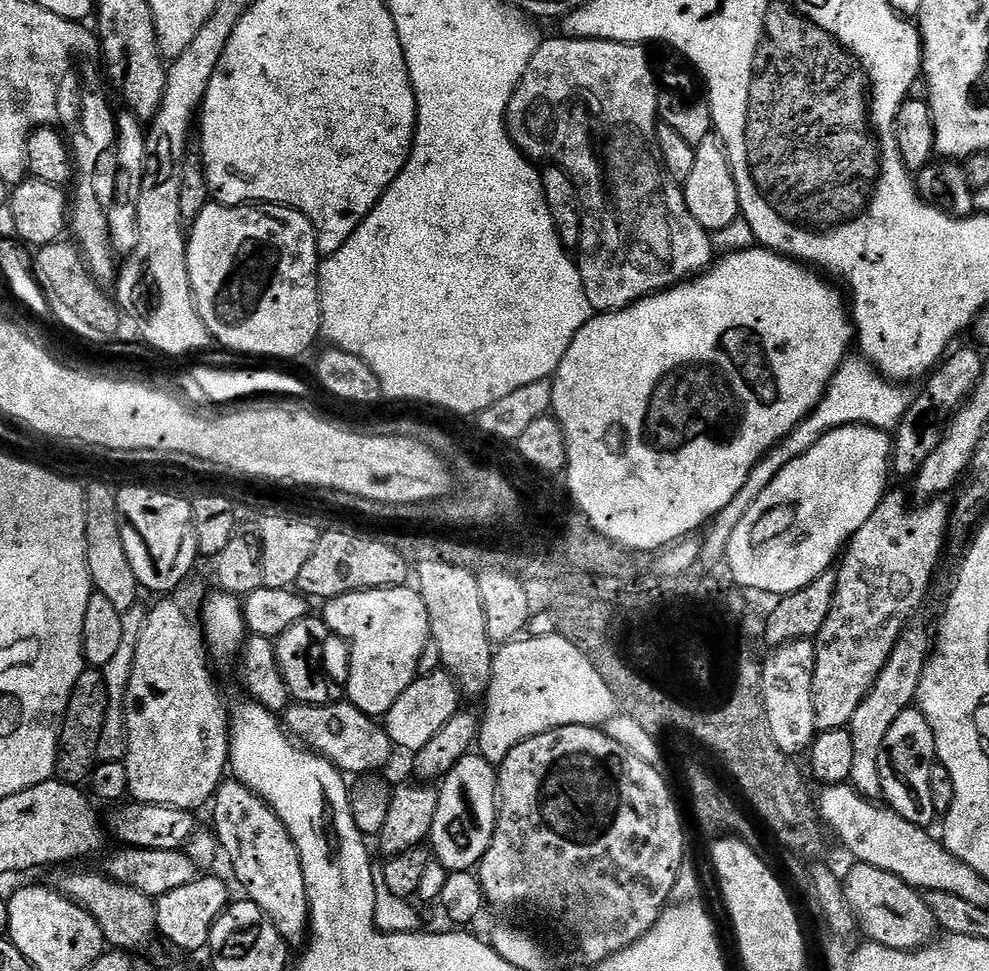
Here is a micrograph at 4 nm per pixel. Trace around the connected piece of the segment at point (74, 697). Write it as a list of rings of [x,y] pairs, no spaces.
[[[85,667],[84,672],[78,678],[74,686],[74,694],[70,694],[68,709],[64,715],[64,724],[60,727],[60,745],[56,747],[56,776],[63,780],[65,784],[83,785],[91,777],[93,768],[98,761],[98,738],[102,738],[104,723],[108,717],[108,691],[104,681],[103,671],[99,668]]]

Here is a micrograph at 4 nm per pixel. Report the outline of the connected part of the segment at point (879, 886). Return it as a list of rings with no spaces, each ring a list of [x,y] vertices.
[[[859,862],[851,865],[853,868],[848,873],[843,873],[844,893],[848,899],[850,910],[856,916],[856,923],[859,931],[865,932],[867,939],[873,944],[881,944],[894,950],[903,952],[915,952],[917,948],[923,948],[933,943],[935,932],[938,932],[938,925],[934,914],[930,914],[930,906],[927,899],[917,889],[912,888],[902,878],[890,874],[886,870],[878,870],[878,866],[870,866]]]

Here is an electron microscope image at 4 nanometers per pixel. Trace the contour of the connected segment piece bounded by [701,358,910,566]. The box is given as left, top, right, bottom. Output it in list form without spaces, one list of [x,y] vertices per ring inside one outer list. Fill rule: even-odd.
[[[863,358],[845,360],[828,384],[828,391],[821,398],[820,405],[787,438],[771,448],[756,463],[754,470],[750,470],[750,478],[746,478],[746,486],[742,486],[742,490],[734,494],[730,506],[723,508],[715,520],[711,521],[706,530],[708,534],[702,538],[701,552],[704,554],[704,564],[713,566],[722,555],[728,554],[730,536],[737,529],[738,522],[746,518],[746,510],[750,510],[758,494],[762,494],[762,490],[766,490],[766,486],[770,486],[774,478],[778,478],[783,468],[802,454],[806,454],[806,450],[810,450],[810,446],[814,446],[814,442],[818,442],[827,432],[851,424],[869,424],[871,428],[895,430],[902,422],[910,403],[909,393],[904,393],[900,388],[903,387],[897,386],[893,381],[885,380],[867,360]]]

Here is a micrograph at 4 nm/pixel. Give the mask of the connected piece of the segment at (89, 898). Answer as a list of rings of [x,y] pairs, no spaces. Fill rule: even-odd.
[[[64,872],[54,884],[66,899],[74,901],[79,908],[85,908],[95,918],[104,935],[105,945],[116,950],[129,950],[128,948],[140,948],[143,944],[150,943],[152,936],[157,935],[153,897],[96,872]]]

